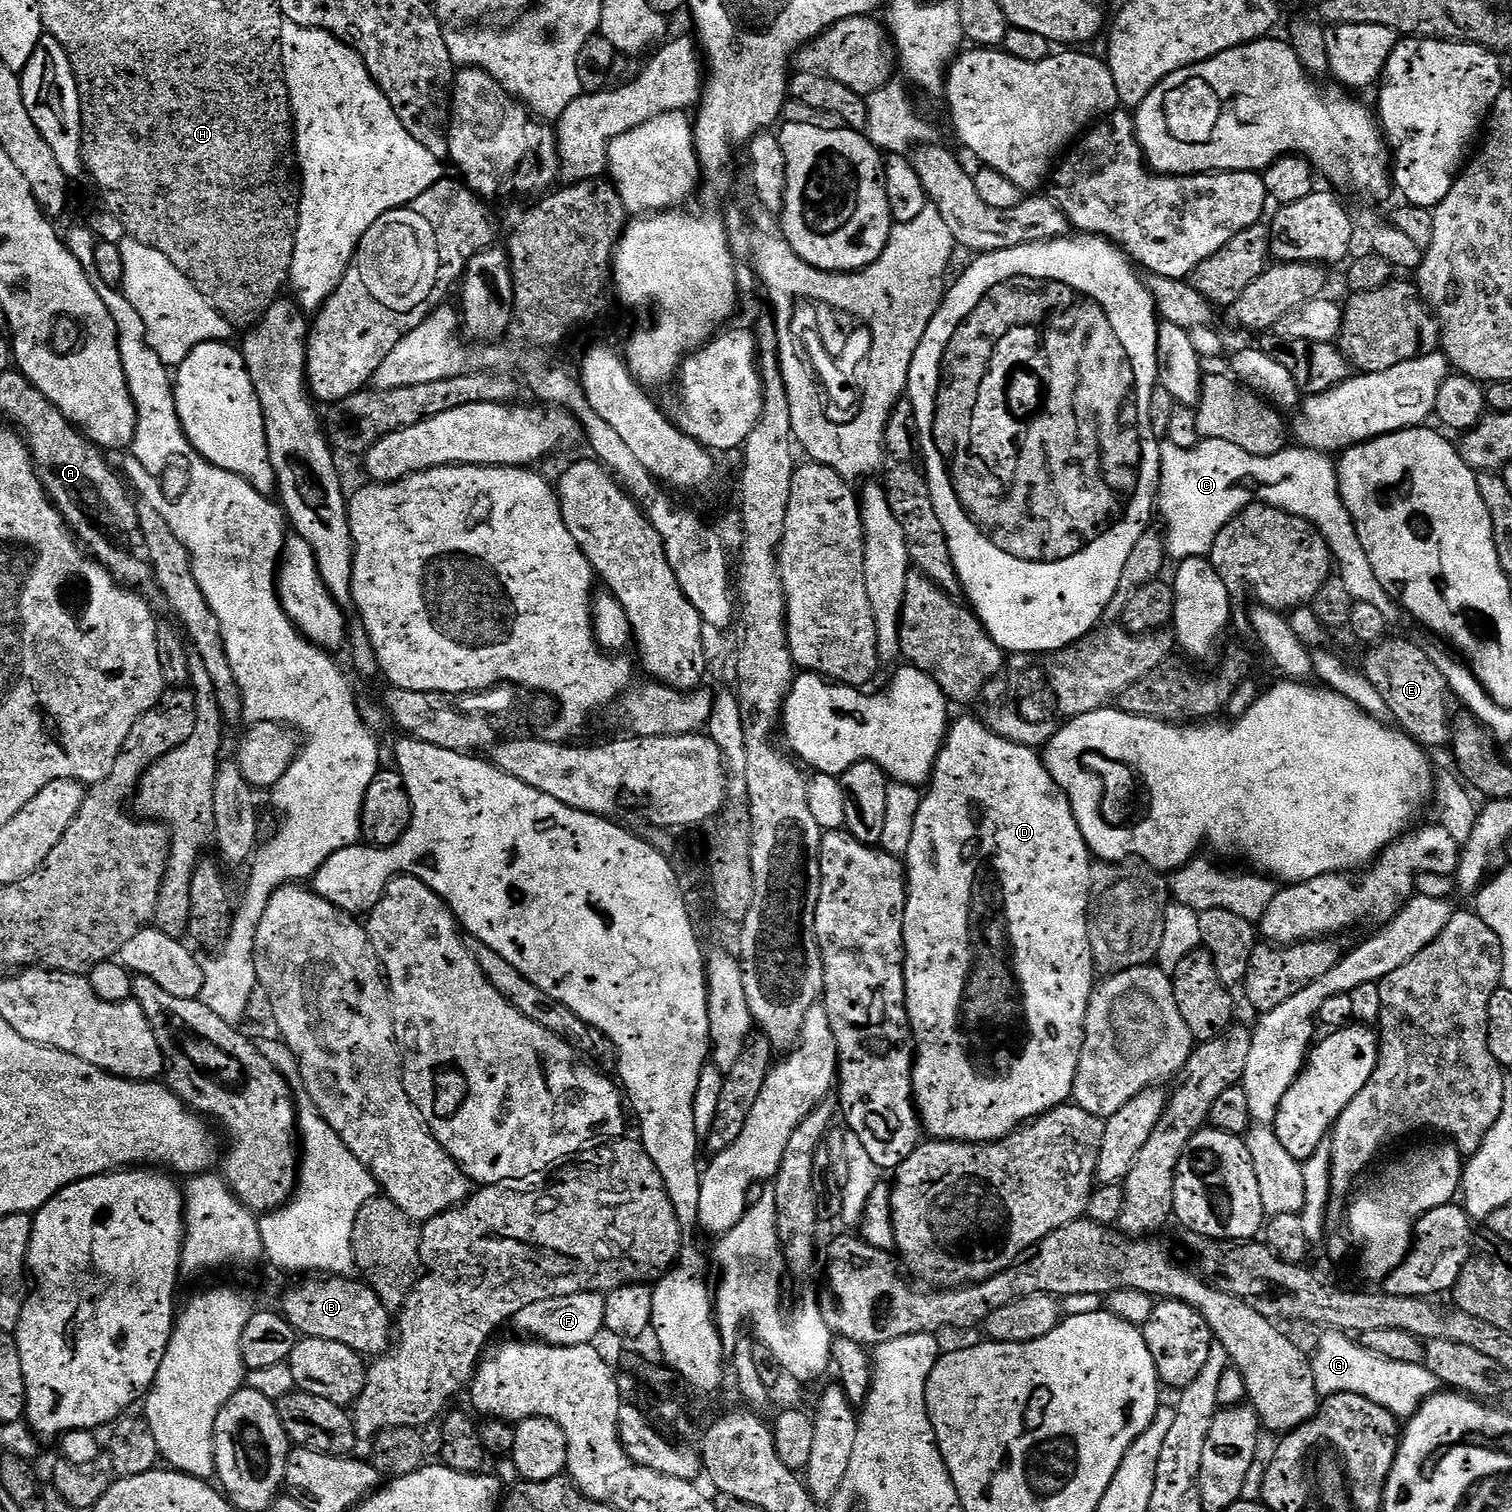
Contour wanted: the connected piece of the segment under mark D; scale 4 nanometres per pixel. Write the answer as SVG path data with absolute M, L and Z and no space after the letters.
M964 716L961 720L953 719L944 737L944 744L936 759L932 771L932 779L926 785L920 805L918 818L914 818L914 834L910 837L910 846L906 857L906 879L908 882L908 901L904 911L904 1005L908 1011L908 1021L912 1027L914 1041L914 1067L912 1070L912 1095L916 1111L920 1118L923 1131L929 1137L938 1140L963 1140L969 1144L990 1144L993 1140L1000 1140L1008 1136L1021 1124L1044 1115L1051 1108L1058 1108L1072 1096L1072 1087L1076 1081L1076 1071L1080 1065L1080 1055L1084 1049L1084 1023L1086 1010L1090 1002L1090 994L1098 983L1098 965L1092 956L1090 934L1088 933L1088 899L1090 898L1090 882L1092 881L1092 866L1094 857L1088 850L1086 838L1082 838L1082 830L1072 813L1072 807L1066 795L1054 782L1050 770L1044 765L1041 753L1034 748L1007 741L991 731L983 719L975 720L972 716Z

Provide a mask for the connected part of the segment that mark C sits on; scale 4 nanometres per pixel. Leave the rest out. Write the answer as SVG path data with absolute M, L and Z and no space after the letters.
M1165 439L1160 446L1160 486L1158 489L1158 516L1164 519L1162 532L1166 537L1167 555L1173 561L1189 560L1191 556L1207 557L1211 553L1218 534L1243 508L1252 504L1269 504L1281 508L1283 512L1294 514L1298 518L1308 520L1319 530L1328 542L1332 551L1332 559L1342 582L1350 589L1353 601L1370 602L1380 613L1386 614L1390 622L1396 622L1402 616L1402 609L1388 592L1374 578L1374 570L1370 566L1370 558L1366 558L1366 550L1362 550L1362 542L1358 530L1350 518L1340 497L1340 478L1338 464L1331 455L1318 452L1315 448L1303 446L1287 446L1270 457L1256 457L1247 453L1233 443L1201 439L1192 448L1183 448Z

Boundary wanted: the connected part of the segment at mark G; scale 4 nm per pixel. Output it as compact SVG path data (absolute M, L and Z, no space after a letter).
M1325 1329L1320 1336L1311 1362L1316 1393L1321 1397L1335 1393L1361 1394L1375 1405L1390 1410L1399 1419L1406 1420L1427 1398L1439 1391L1439 1380L1421 1364L1382 1359L1361 1343L1355 1343L1355 1339L1345 1332Z

